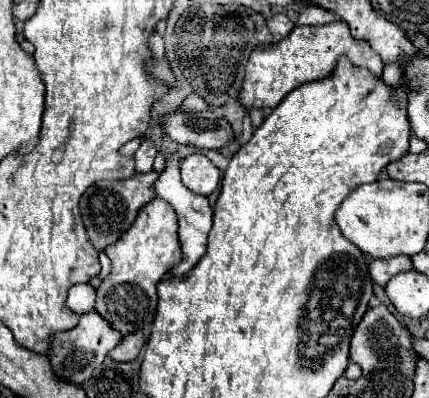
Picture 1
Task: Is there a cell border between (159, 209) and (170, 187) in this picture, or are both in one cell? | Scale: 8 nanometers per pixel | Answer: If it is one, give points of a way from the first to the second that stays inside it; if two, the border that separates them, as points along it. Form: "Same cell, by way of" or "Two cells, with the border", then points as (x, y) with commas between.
Two cells, with the border (156, 196), (170, 203), (178, 217), (178, 234), (182, 249), (182, 259), (178, 265), (171, 269), (169, 275)

